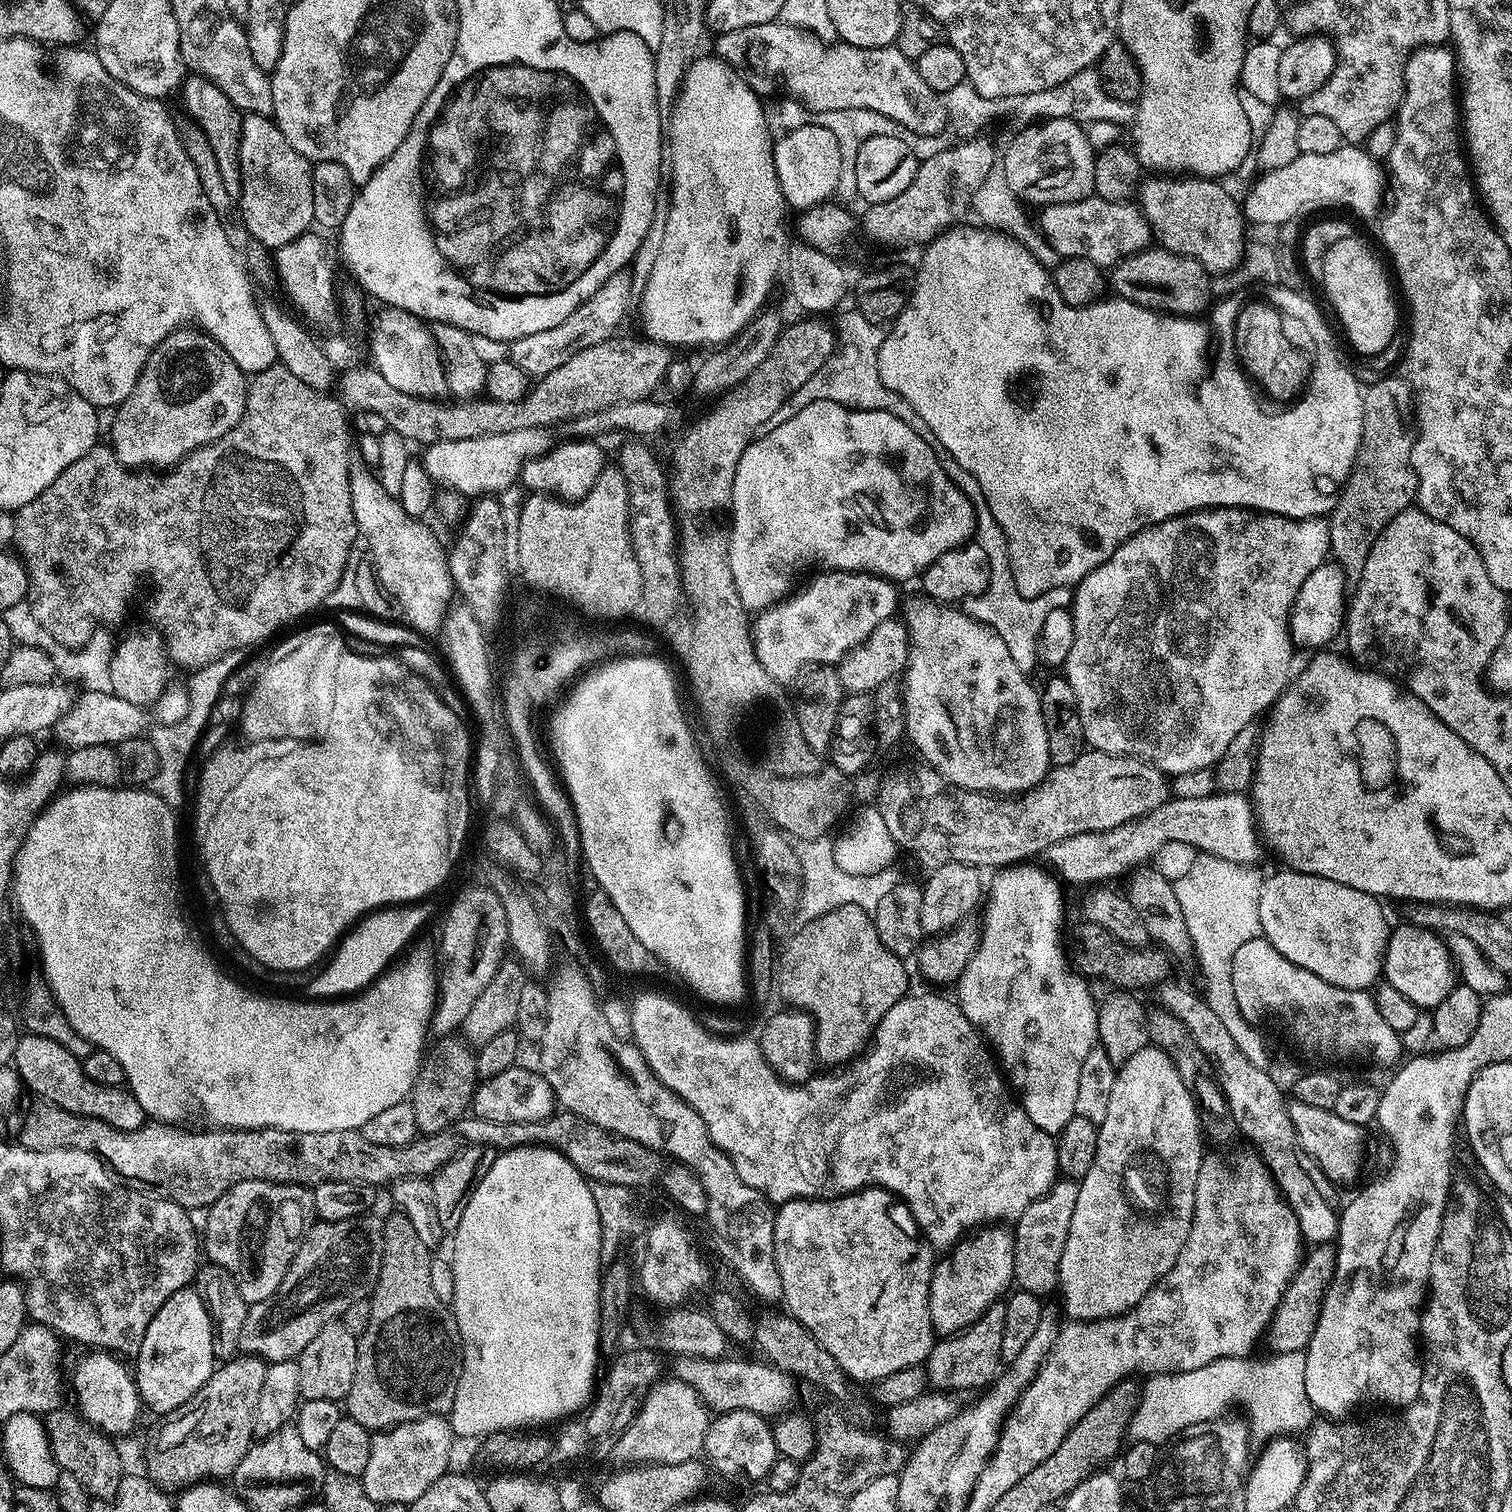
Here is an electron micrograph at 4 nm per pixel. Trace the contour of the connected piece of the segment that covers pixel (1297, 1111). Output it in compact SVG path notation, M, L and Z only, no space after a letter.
M1292 1100L1287 1105L1288 1123L1296 1136L1299 1151L1309 1156L1336 1184L1350 1184L1360 1174L1364 1164L1364 1134L1361 1125L1342 1122L1332 1110L1317 1110L1314 1106L1305 1106Z

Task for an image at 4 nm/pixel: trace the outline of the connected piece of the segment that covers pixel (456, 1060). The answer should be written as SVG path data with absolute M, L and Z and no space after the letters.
M459 1035L441 1036L437 1044L427 1049L422 1067L410 1093L410 1103L414 1106L416 1127L421 1133L446 1130L469 1111L472 1096L476 1092L476 1052L473 1045Z

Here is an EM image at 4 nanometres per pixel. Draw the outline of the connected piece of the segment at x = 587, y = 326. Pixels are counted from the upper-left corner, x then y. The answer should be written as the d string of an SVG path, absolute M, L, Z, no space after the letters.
M625 270L610 274L594 294L566 322L558 326L550 326L550 330L542 330L538 334L530 334L521 340L513 340L508 345L508 357L518 370L522 370L529 378L539 378L550 374L550 370L558 370L558 366L563 366L574 358L580 350L586 350L595 344L601 344L604 340L613 339L616 327L624 320L624 315L628 312L628 303L633 303L634 295L631 290L631 271Z

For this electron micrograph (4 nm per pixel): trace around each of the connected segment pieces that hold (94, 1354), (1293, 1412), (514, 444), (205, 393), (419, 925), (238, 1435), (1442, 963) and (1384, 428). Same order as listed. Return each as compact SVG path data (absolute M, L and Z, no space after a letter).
M92 1350L76 1364L72 1372L72 1392L76 1395L75 1411L93 1428L100 1429L105 1436L117 1438L132 1432L142 1413L140 1392L136 1389L136 1378L131 1367L123 1364L119 1355L107 1350Z
M1282 1352L1279 1353L1275 1357L1275 1359L1272 1360L1264 1360L1260 1364L1260 1376L1258 1372L1258 1388L1260 1384L1260 1404L1256 1404L1252 1408L1252 1420L1250 1419L1250 1432L1253 1437L1256 1436L1258 1439L1260 1439L1260 1442L1267 1441L1269 1438L1284 1438L1287 1437L1289 1434L1296 1434L1292 1432L1300 1432L1303 1433L1305 1429L1309 1427L1313 1423L1314 1420L1314 1409L1311 1404L1308 1403L1308 1399L1306 1398L1306 1362L1304 1361L1304 1352Z
M527 428L510 430L510 434L490 434L482 438L458 438L458 442L434 442L423 449L422 465L432 483L444 490L463 492L465 497L491 497L496 492L504 492L519 481L520 471L526 460L538 458L554 447L552 428Z
M196 326L177 328L152 351L134 390L119 404L110 435L112 453L129 470L171 470L194 450L225 436L244 417L248 386L245 372L208 333Z
M428 898L416 901L415 904L395 905L369 913L351 931L345 933L325 963L326 968L309 982L307 995L311 999L333 1000L363 991L418 938L418 932L435 917L437 919L439 914L437 904Z
M237 1354L223 1361L198 1394L165 1419L168 1421L161 1426L152 1444L146 1469L157 1488L183 1490L201 1482L231 1477L254 1443L258 1398L262 1394L262 1382L266 1382L267 1369L268 1364L260 1357Z
M1415 926L1403 927L1393 927L1388 933L1388 945L1384 951L1382 969L1383 983L1394 986L1394 990L1398 990L1402 998L1415 1004L1417 1009L1437 1008L1442 998L1446 998L1446 994L1450 994L1450 990L1458 983L1452 956L1449 955L1445 943L1437 933Z
M1403 375L1384 376L1363 389L1362 434L1352 473L1344 483L1336 509L1327 517L1331 559L1344 571L1345 581L1355 586L1362 578L1366 558L1370 558L1370 546L1382 534L1382 530L1402 510L1413 507L1416 498L1416 475L1412 469L1412 441L1414 432L1410 425L1414 420L1414 393L1412 385Z

